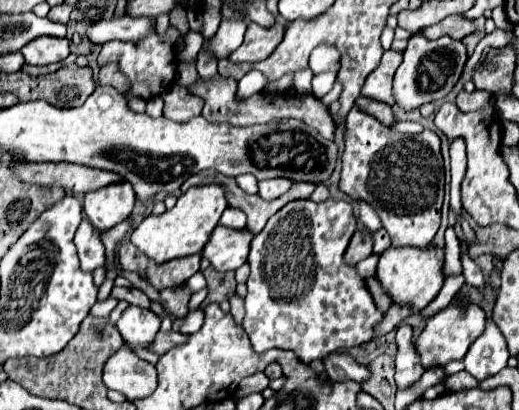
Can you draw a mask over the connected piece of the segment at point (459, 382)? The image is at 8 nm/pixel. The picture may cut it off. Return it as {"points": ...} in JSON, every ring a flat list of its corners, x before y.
{"points":[[461,371,461,373,455,373,447,377,445,393,457,393,457,391,463,391,463,389,473,389,477,385,479,385,479,381,473,375,469,375,467,371]]}

